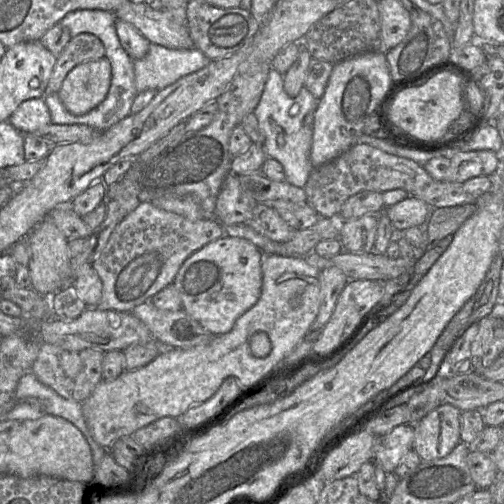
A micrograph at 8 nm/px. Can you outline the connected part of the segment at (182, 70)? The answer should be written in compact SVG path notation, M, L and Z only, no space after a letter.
M150 43L147 54L143 58L133 61L137 92L147 89L159 91L173 84L181 77L204 68L210 61L196 46L195 49L171 49Z

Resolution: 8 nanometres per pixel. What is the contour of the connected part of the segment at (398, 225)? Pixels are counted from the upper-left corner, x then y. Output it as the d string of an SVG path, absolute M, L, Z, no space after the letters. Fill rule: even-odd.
M409 197L384 209L395 230L401 232L411 227L425 225L432 209L435 208L431 208L418 198Z

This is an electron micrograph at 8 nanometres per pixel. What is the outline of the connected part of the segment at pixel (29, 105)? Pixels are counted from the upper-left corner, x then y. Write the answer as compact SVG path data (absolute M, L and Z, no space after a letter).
M32 98L22 102L11 114L8 122L23 134L27 134L50 124L51 117L44 98Z

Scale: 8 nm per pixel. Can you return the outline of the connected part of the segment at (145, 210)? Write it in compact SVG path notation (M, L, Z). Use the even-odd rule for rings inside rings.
M141 203L116 226L99 255L92 262L102 281L99 309L131 312L173 283L185 260L205 245L224 236L215 218L190 220L182 215Z

